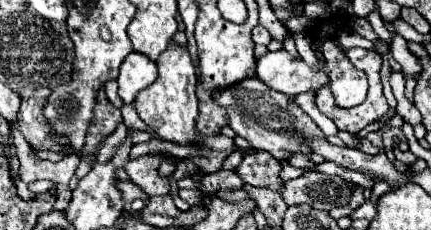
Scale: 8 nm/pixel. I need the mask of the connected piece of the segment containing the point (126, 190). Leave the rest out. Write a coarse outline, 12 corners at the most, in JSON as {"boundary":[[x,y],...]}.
{"boundary":[[116,181],[124,199],[124,211],[130,211],[134,199],[146,197],[138,185]]}

